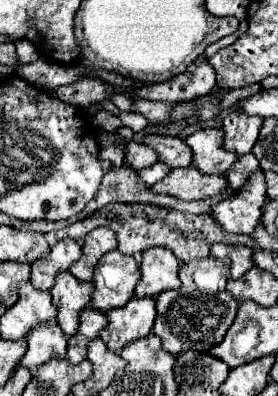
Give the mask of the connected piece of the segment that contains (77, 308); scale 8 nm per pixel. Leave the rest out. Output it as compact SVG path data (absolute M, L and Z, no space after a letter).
M60 272L50 290L52 302L58 308L58 324L66 336L72 336L80 324L80 312L90 304L94 284L76 280L70 272Z

